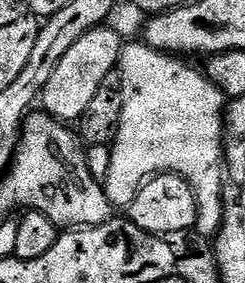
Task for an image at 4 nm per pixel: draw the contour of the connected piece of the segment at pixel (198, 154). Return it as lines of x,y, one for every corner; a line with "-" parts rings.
136,39
120,46
118,72
122,79
122,123
118,127
116,140
110,148
110,171
103,187
113,207
127,207
139,195
142,185
157,174
173,173
188,181
196,196
197,219
195,228
208,239
215,238
224,221
224,186
226,184
226,162
224,159
224,110
226,98
207,72
186,65
179,56
160,53
154,47

